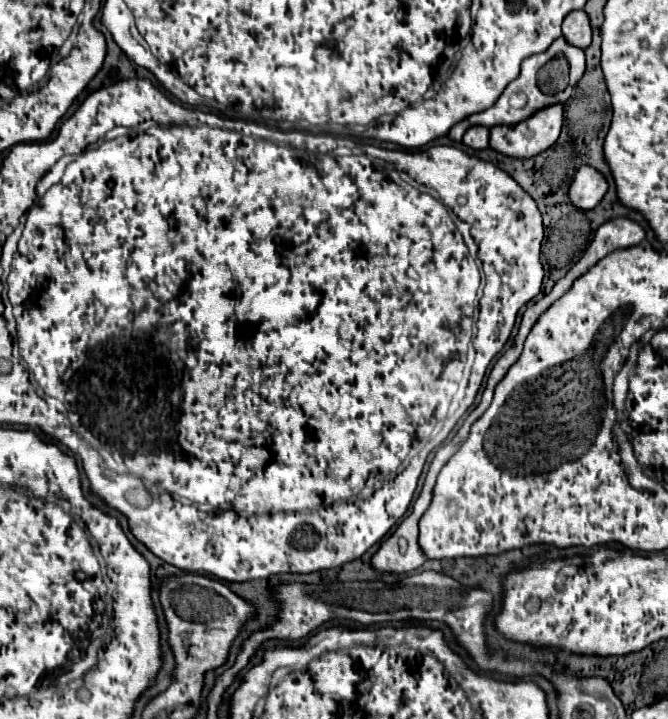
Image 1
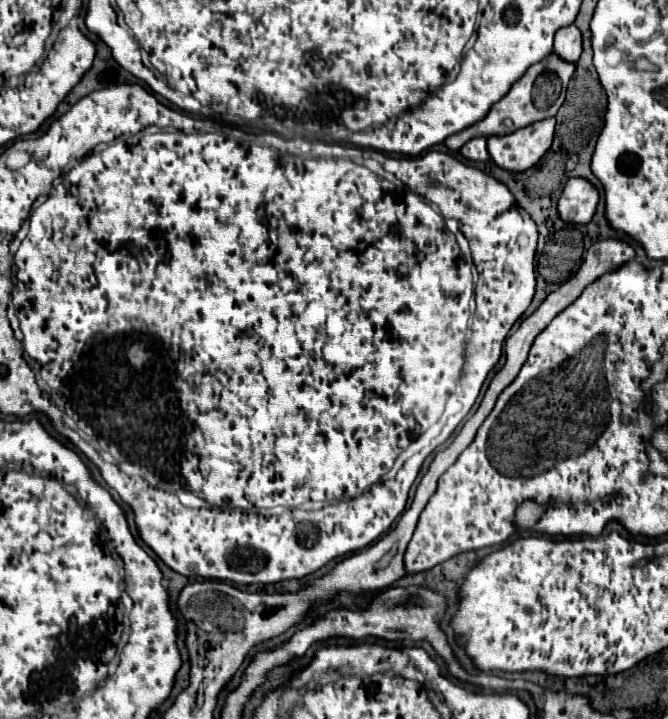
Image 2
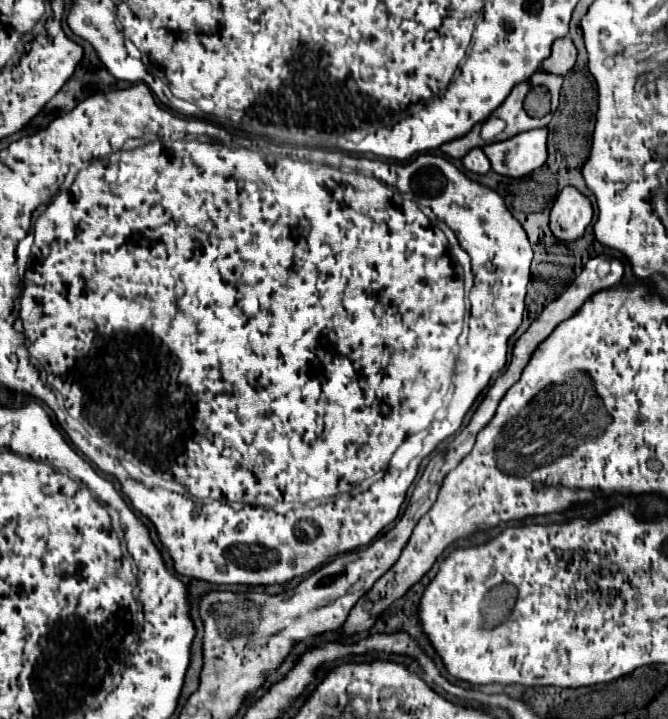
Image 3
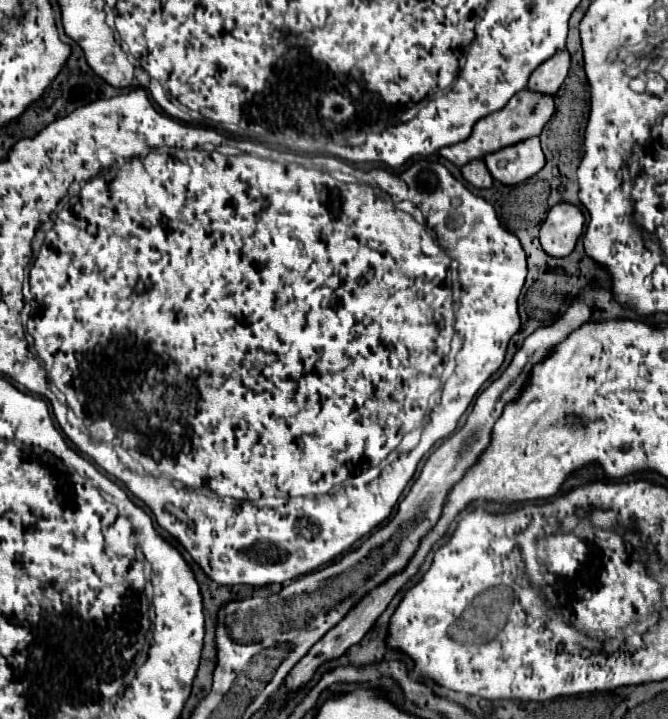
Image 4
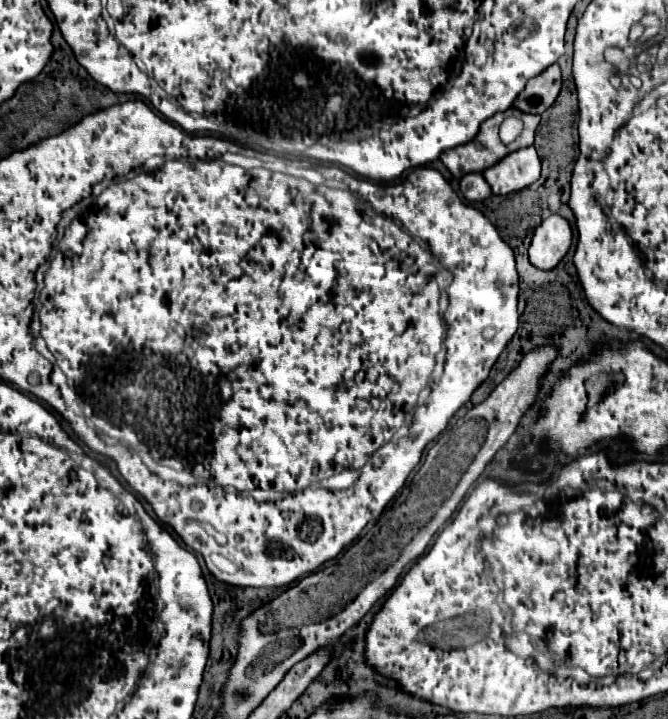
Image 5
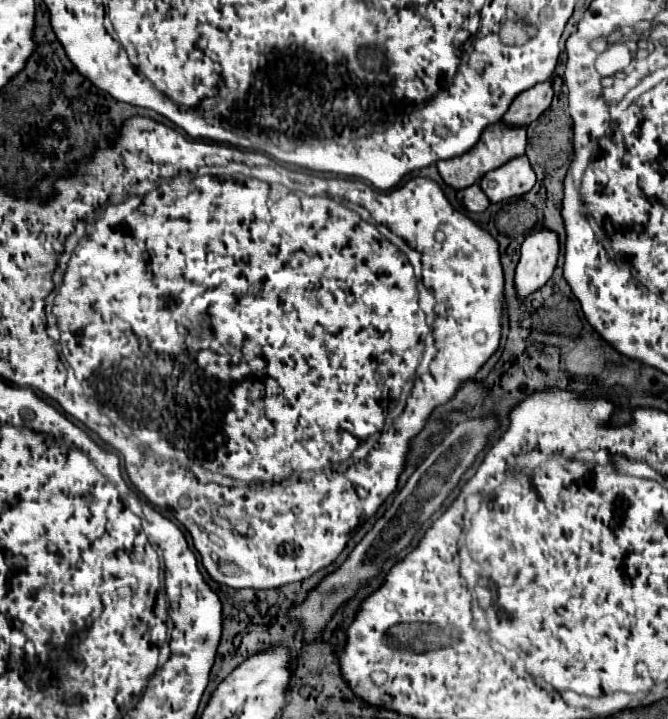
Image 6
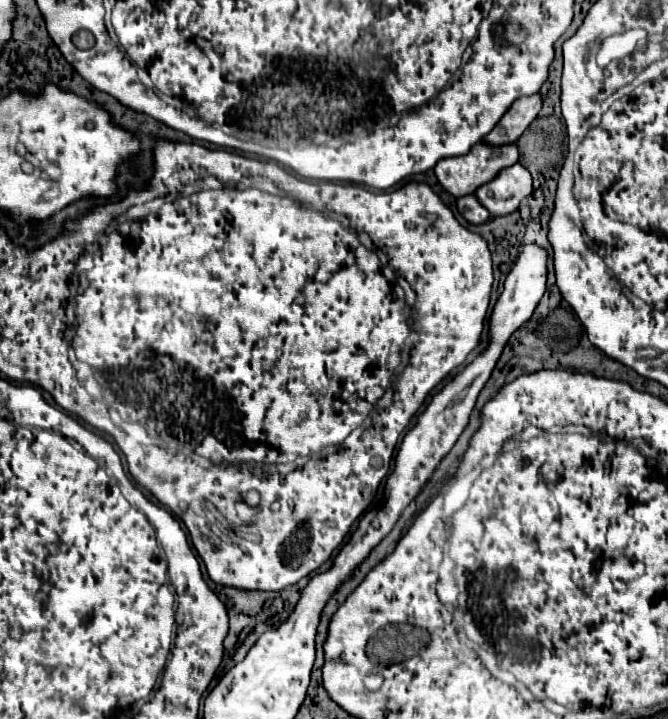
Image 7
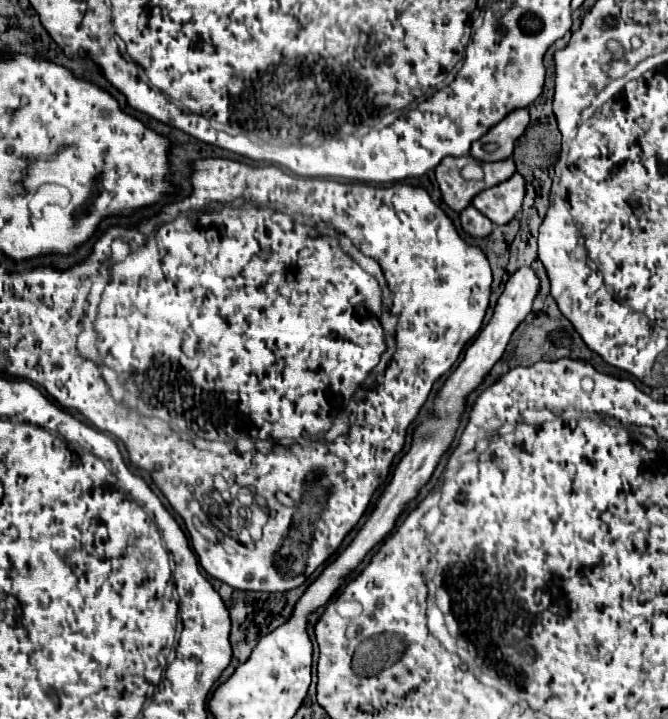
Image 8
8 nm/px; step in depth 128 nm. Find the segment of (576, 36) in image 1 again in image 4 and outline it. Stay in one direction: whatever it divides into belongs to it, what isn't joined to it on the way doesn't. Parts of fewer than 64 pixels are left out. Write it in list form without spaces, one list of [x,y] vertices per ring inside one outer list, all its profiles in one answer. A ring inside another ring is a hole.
[[[566,48],[558,50],[552,58],[548,58],[544,64],[540,64],[532,72],[528,88],[530,90],[538,90],[538,92],[554,94],[562,86],[566,74],[568,74],[568,68],[570,68],[570,54],[568,54],[568,50]]]

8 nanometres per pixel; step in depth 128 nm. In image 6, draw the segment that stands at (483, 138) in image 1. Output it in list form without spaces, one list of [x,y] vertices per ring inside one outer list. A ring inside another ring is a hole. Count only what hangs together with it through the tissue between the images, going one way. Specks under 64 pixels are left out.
[[[472,184],[470,188],[458,190],[456,198],[466,206],[468,212],[484,212],[490,204],[490,200],[486,198],[486,194],[482,192],[482,188],[478,184]]]

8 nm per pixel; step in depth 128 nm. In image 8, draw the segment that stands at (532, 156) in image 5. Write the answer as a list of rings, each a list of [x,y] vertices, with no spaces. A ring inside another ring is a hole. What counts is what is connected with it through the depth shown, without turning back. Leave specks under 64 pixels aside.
[[[514,172],[506,182],[476,194],[472,204],[494,224],[502,226],[520,212],[524,194],[526,194],[526,180],[522,174]]]

